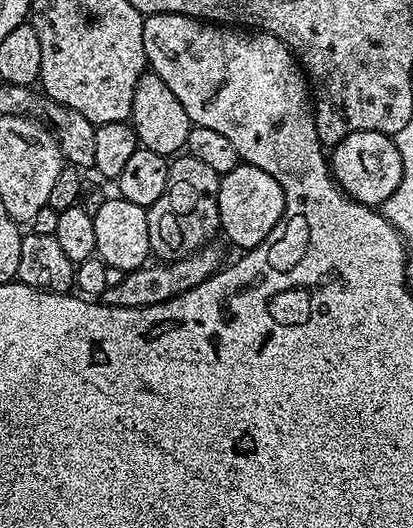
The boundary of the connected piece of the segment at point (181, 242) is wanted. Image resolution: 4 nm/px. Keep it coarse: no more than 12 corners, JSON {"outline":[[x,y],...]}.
{"outline":[[192,155],[168,164],[147,208],[152,255],[194,253],[220,231],[220,176]]}

